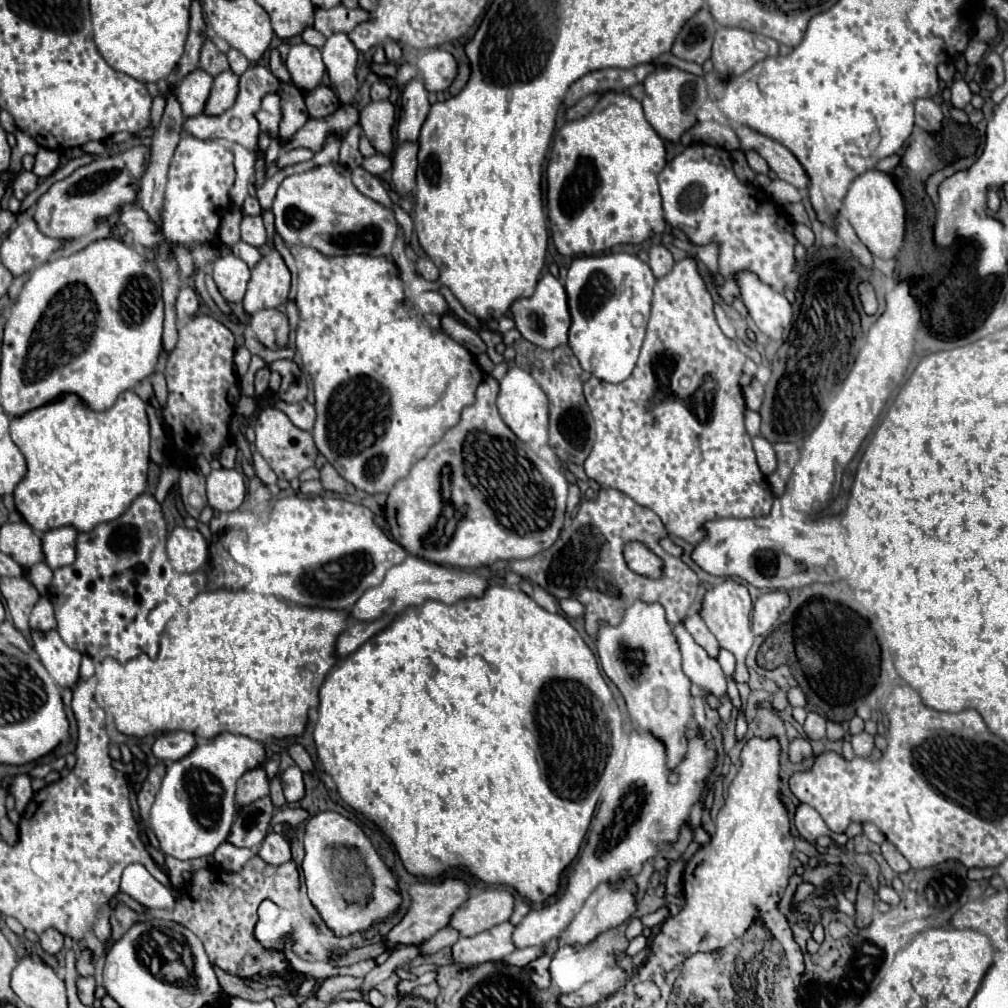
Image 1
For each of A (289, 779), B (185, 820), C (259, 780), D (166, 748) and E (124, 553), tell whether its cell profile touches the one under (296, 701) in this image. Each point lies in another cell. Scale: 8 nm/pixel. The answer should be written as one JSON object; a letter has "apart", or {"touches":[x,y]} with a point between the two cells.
{"A":"apart","B":{"touches":[233,734]},"C":"apart","D":{"touches":[180,730]},"E":{"touches":[136,656]}}

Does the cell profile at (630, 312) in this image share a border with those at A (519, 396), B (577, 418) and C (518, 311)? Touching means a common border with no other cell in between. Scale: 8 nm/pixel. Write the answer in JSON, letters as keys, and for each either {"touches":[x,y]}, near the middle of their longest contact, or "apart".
{"A":"apart","B":{"touches":[576,357]},"C":{"touches":[569,312]}}

